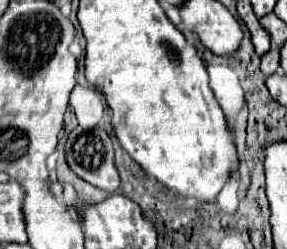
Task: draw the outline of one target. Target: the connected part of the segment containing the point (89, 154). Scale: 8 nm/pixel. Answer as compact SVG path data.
M77 128L69 134L65 144L69 168L85 182L115 192L119 188L119 174L113 162L113 144L103 128Z

